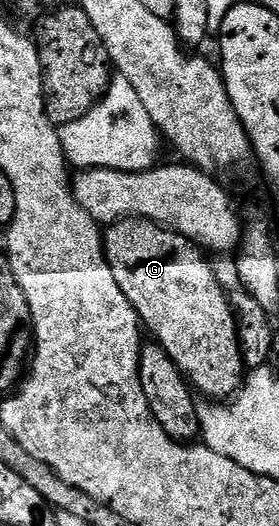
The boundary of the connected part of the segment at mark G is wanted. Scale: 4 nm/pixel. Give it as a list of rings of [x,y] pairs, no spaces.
[[[121,219],[104,232],[105,259],[123,289],[123,297],[131,301],[137,316],[141,318],[144,330],[175,361],[182,375],[198,392],[205,394],[209,401],[229,401],[241,390],[247,368],[241,355],[241,342],[237,336],[237,318],[229,304],[227,291],[221,288],[213,267],[208,263],[206,252],[187,237],[160,227],[149,219]]]

